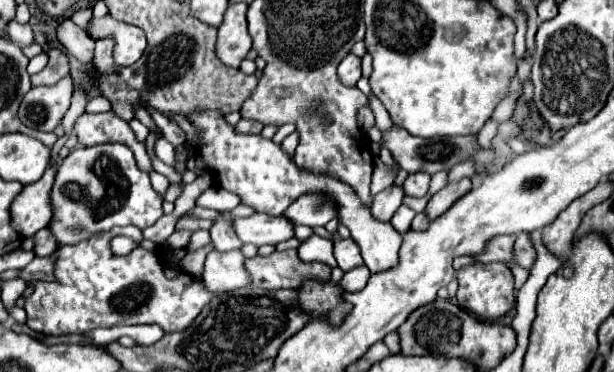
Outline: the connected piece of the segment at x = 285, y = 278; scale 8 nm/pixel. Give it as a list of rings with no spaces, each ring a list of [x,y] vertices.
[[[296,250],[272,252],[270,256],[256,256],[244,260],[246,270],[250,272],[250,286],[264,290],[296,288],[304,278],[330,278],[330,266],[322,262],[302,262]]]

